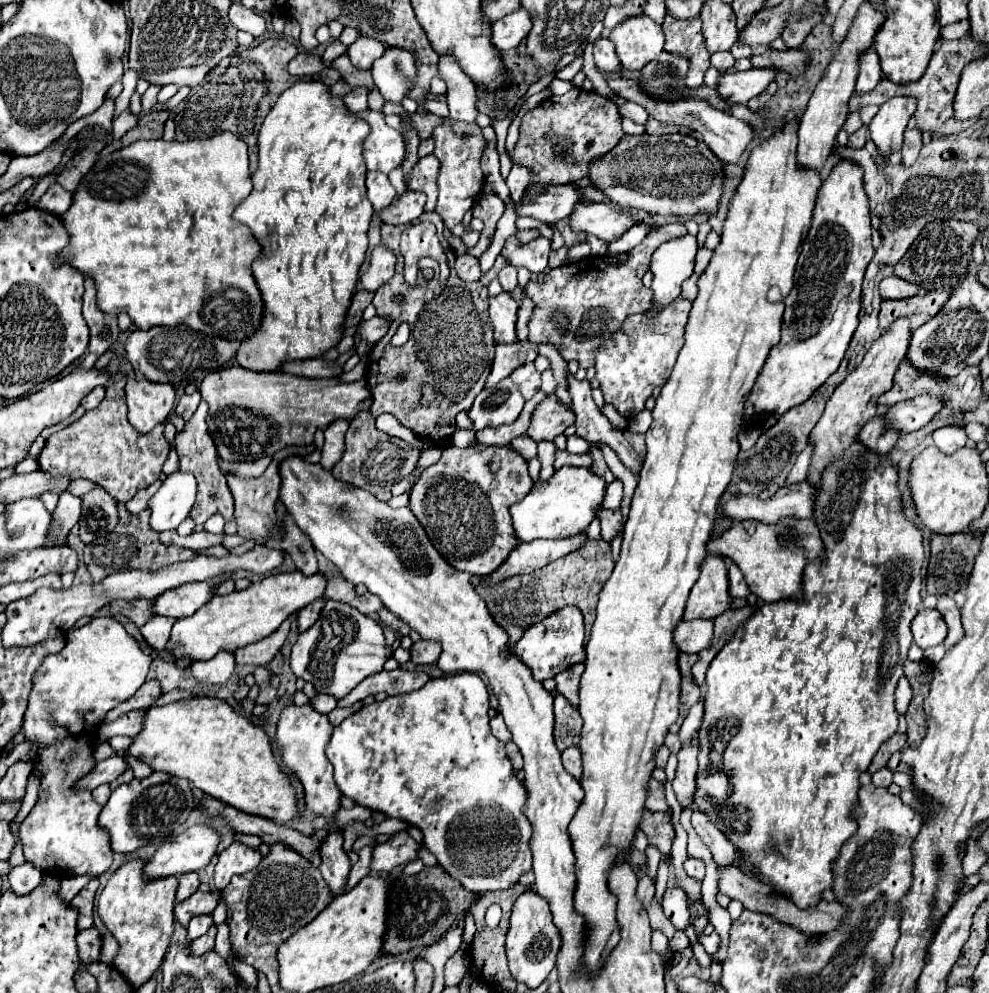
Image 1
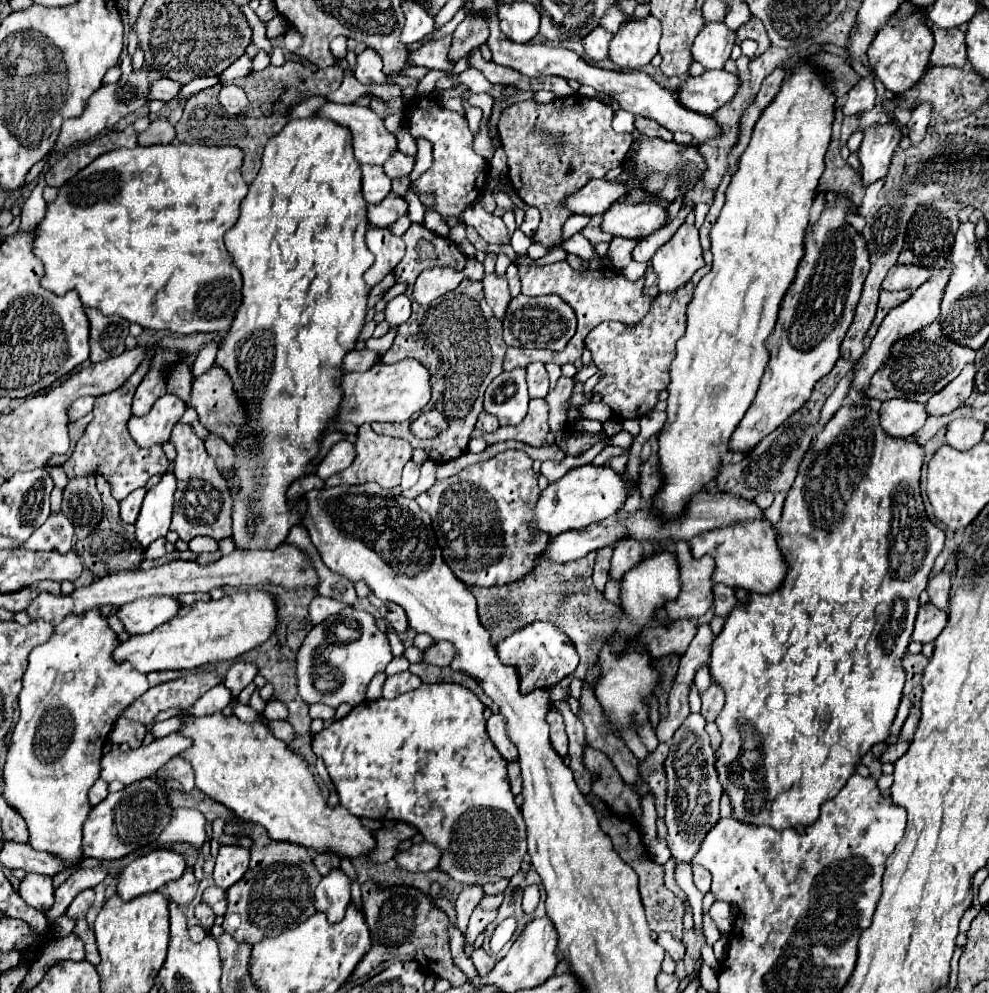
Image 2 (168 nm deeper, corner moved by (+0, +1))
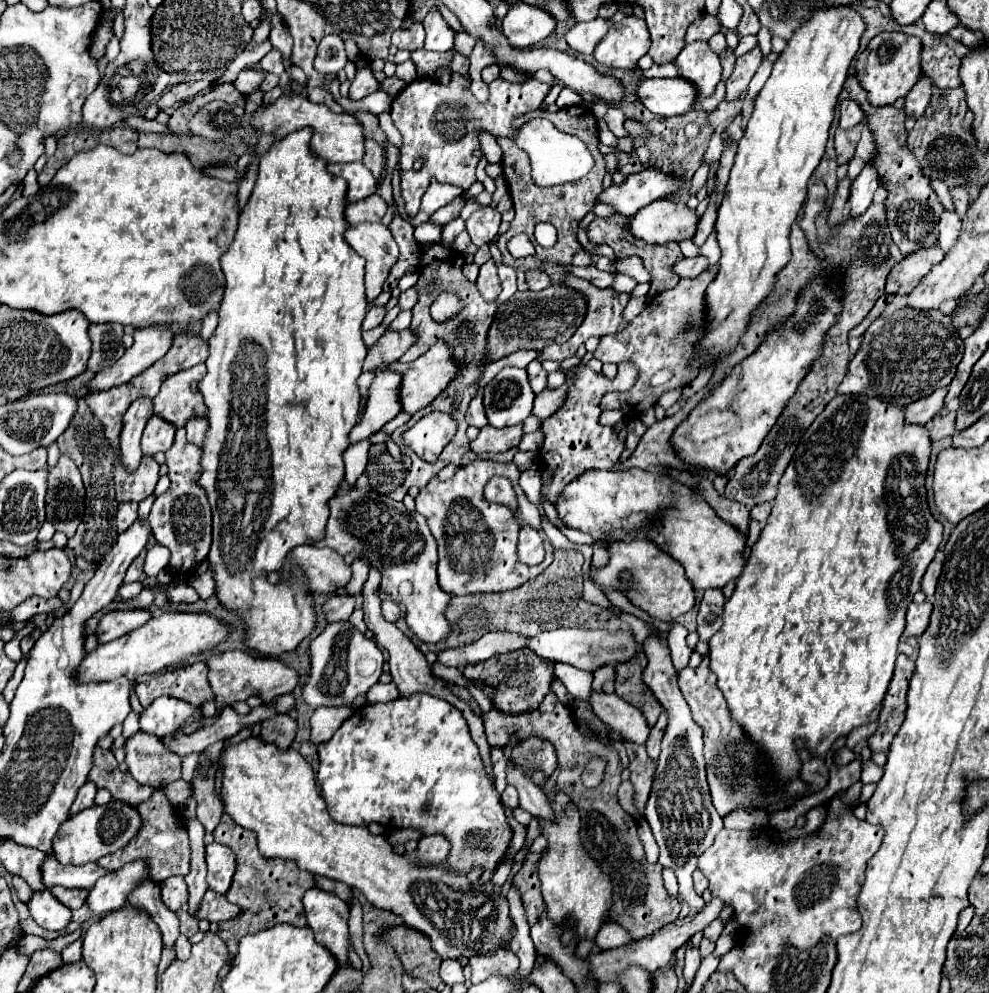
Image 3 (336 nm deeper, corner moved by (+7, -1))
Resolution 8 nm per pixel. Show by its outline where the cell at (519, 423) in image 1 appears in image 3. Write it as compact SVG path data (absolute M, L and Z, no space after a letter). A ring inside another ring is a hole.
M478 393L470 407L468 407L468 413L466 413L466 421L478 429L482 429L484 425L488 425L488 419L486 419L486 413L484 413L484 405L482 405L482 393Z

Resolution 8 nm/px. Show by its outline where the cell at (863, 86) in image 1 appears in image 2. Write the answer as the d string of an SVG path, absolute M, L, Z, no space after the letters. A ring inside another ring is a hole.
M865 77L865 79L859 79L859 83L849 91L847 103L843 105L843 113L859 115L873 109L873 105L875 105L875 87L873 87L873 81Z

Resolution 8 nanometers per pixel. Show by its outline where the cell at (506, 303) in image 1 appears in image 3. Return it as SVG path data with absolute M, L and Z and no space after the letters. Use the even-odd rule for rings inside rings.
M492 259L480 267L476 285L478 285L478 291L482 293L484 301L496 301L496 297L500 293L500 279L498 279L498 269Z

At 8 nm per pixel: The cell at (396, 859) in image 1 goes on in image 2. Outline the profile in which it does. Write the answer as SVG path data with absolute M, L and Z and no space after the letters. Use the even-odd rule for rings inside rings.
M419 843L413 845L409 851L399 851L395 855L397 863L407 871L431 871L441 861L441 851L433 843Z

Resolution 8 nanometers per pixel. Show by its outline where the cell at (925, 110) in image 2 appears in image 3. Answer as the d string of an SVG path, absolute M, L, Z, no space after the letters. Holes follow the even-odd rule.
M920 77L918 83L912 87L910 95L906 97L906 105L904 105L904 111L910 119L920 119L924 117L924 111L930 103L930 79L928 77Z

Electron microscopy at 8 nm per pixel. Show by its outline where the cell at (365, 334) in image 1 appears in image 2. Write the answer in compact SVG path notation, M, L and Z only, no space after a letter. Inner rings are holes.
M399 295L395 299L391 299L385 307L385 313L387 313L387 321L391 323L391 327L397 327L401 323L407 321L407 317L411 315L411 301L407 295Z

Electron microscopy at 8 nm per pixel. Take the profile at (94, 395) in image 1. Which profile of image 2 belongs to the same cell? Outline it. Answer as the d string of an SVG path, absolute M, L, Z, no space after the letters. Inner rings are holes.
M79 397L75 399L69 409L67 409L67 415L69 415L69 421L77 421L81 419L83 415L87 415L91 409L93 409L93 401L95 397Z

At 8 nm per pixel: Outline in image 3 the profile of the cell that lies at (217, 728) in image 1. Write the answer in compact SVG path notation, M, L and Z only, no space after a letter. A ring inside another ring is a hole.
M248 737L236 745L224 745L218 761L202 763L198 773L202 777L208 777L212 767L216 769L216 773L222 773L220 801L224 805L224 811L238 825L256 831L258 849L264 857L292 859L304 871L326 875L330 879L344 881L348 887L360 889L372 905L402 915L408 927L416 927L418 931L428 935L432 939L434 951L438 951L440 957L472 957L476 953L486 953L508 943L512 927L508 901L500 893L494 893L494 887L490 883L486 883L484 887L470 887L466 875L452 873L448 867L424 867L412 863L404 855L396 855L392 845L382 835L372 835L368 827L350 827L332 821L324 799L316 789L314 771L298 751L280 751L274 743L264 743L258 737Z

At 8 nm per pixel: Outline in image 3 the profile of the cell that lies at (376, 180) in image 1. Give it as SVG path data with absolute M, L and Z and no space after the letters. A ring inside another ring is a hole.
M330 163L330 169L340 169L338 175L342 175L348 181L348 201L360 201L378 191L378 181L364 167L364 163Z

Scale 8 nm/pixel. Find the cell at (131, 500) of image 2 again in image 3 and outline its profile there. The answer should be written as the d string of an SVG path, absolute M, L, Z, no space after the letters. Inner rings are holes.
M120 503L118 505L118 513L116 513L116 525L118 525L118 531L126 531L134 519L138 517L138 503Z

